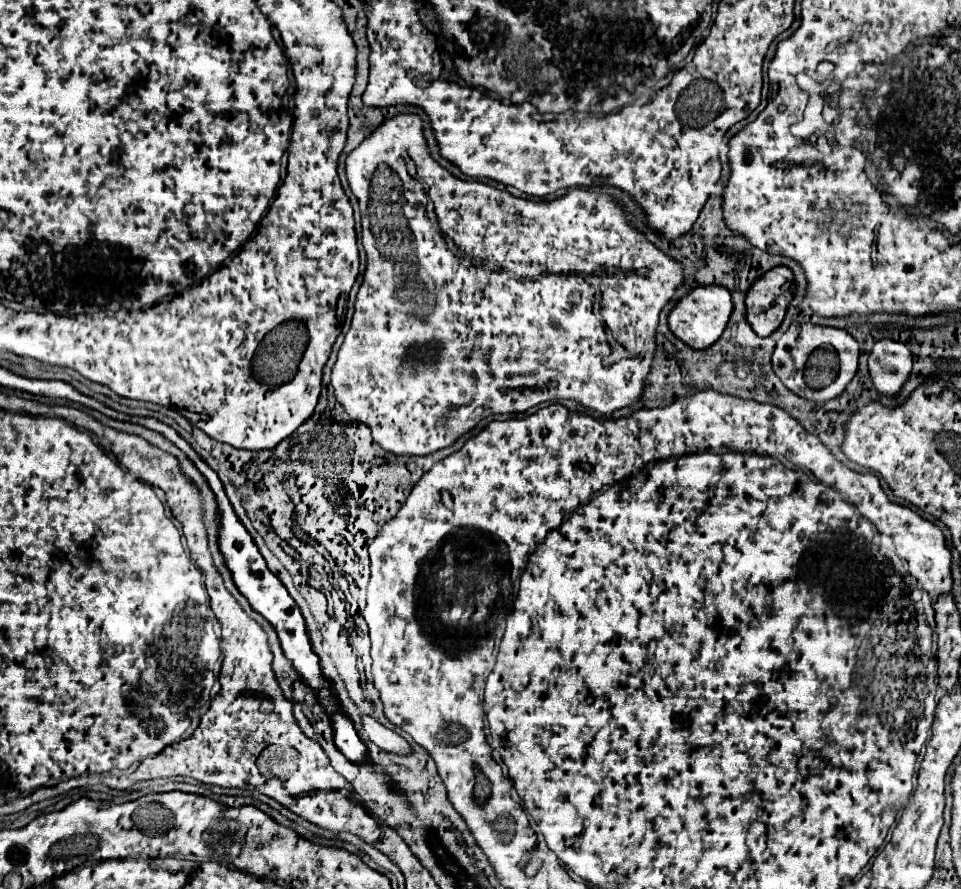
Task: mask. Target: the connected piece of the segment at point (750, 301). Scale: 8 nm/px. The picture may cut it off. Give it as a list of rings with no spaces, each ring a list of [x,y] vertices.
[[[775,266],[753,282],[747,292],[747,322],[757,336],[765,338],[775,332],[785,316],[789,302],[795,298],[793,272],[787,266]]]

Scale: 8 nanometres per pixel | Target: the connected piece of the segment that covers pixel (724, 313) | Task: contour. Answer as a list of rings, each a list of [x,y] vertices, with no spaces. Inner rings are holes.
[[[699,286],[695,290],[691,290],[691,294],[681,298],[677,302],[677,306],[671,310],[669,328],[687,346],[709,348],[723,334],[723,330],[729,322],[731,310],[733,310],[733,302],[731,302],[731,292],[727,288],[723,288],[723,286]]]

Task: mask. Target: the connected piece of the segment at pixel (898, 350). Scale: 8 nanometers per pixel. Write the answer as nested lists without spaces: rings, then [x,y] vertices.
[[[879,338],[869,354],[869,374],[881,394],[893,396],[899,392],[911,374],[913,356],[907,344],[893,338]]]

